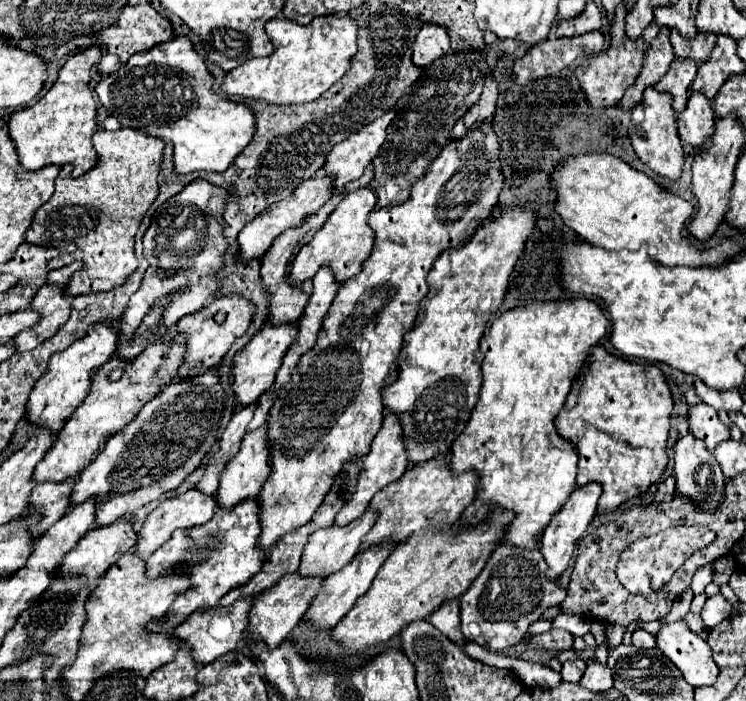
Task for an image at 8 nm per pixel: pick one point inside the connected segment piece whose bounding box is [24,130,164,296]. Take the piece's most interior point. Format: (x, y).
(99, 212)

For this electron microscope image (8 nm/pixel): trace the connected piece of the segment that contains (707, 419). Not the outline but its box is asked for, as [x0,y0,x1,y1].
[688,402,730,450]

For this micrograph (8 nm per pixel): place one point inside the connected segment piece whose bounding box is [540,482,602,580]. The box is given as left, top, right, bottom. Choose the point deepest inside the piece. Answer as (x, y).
(568, 525)

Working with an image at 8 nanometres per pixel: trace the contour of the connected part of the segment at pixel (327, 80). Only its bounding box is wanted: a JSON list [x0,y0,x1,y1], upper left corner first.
[220,14,356,106]

